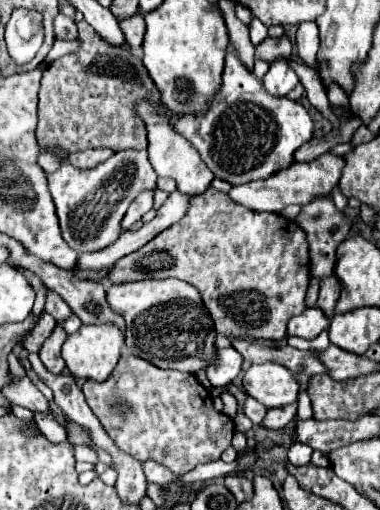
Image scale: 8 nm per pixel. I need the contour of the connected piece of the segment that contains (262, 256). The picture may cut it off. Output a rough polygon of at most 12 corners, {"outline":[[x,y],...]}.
{"outline":[[214,187],[110,283],[194,285],[216,331],[282,339],[304,231]]}

